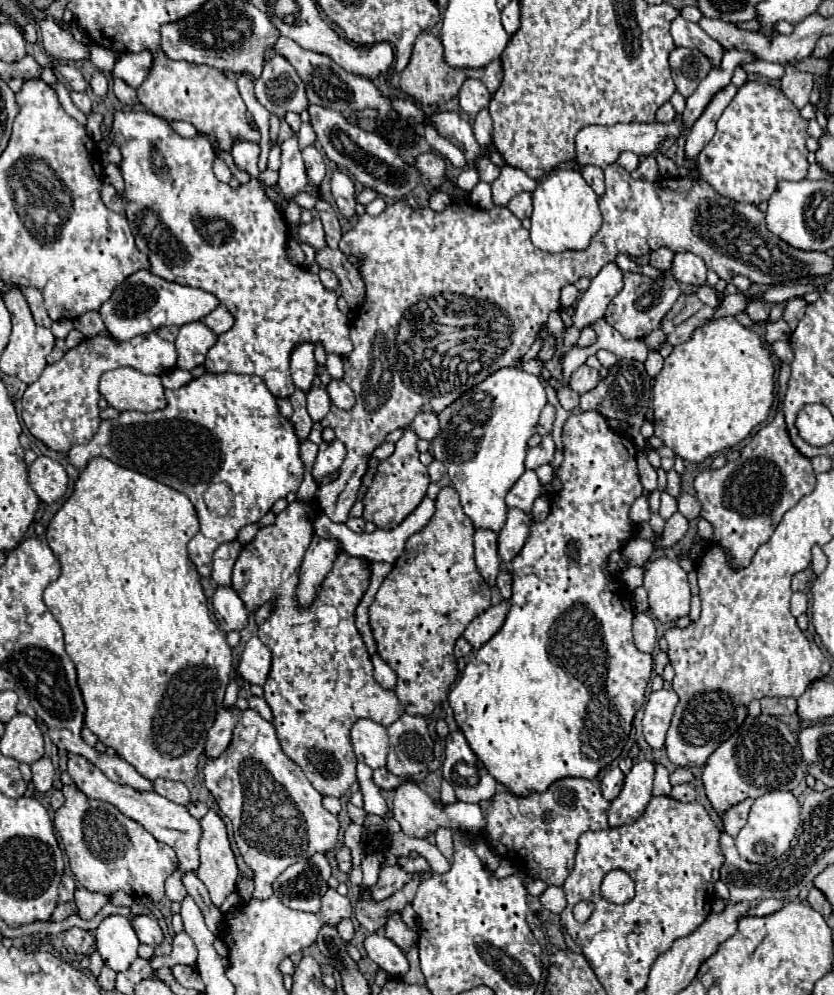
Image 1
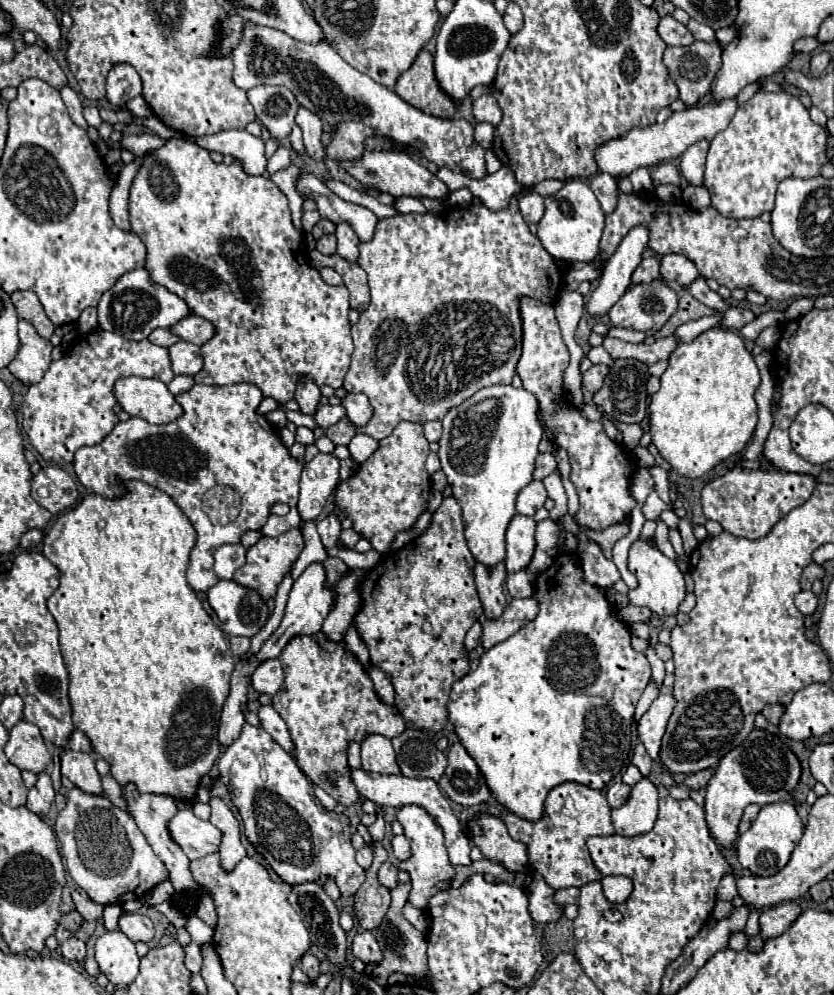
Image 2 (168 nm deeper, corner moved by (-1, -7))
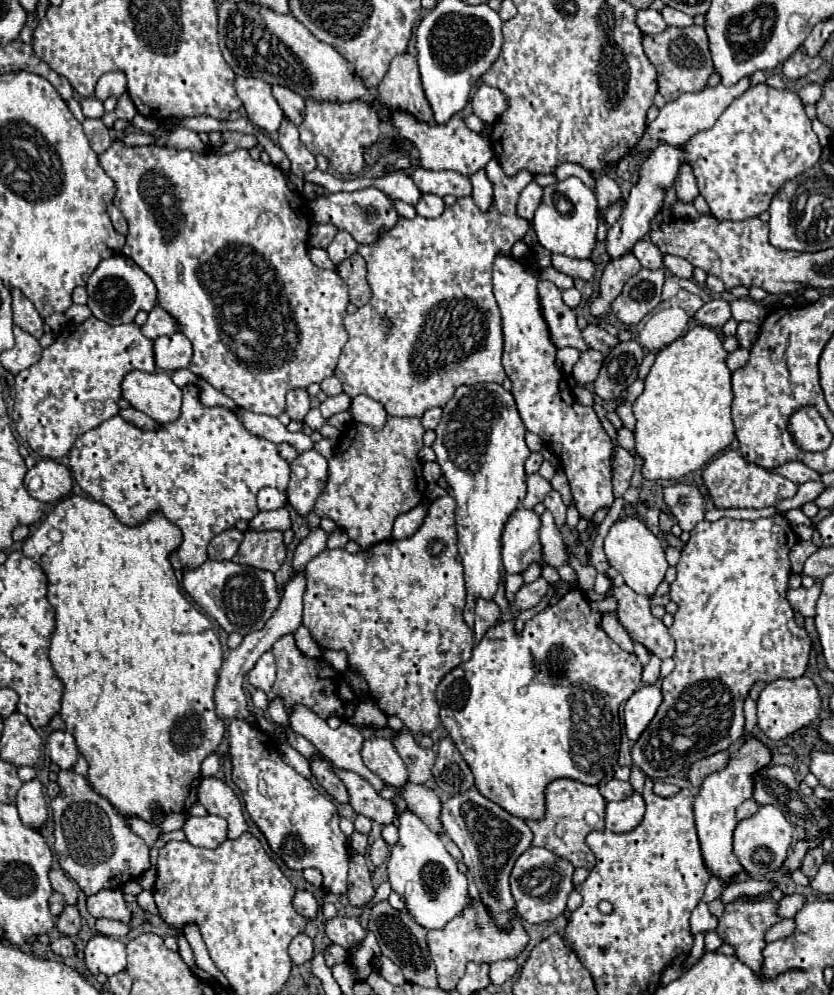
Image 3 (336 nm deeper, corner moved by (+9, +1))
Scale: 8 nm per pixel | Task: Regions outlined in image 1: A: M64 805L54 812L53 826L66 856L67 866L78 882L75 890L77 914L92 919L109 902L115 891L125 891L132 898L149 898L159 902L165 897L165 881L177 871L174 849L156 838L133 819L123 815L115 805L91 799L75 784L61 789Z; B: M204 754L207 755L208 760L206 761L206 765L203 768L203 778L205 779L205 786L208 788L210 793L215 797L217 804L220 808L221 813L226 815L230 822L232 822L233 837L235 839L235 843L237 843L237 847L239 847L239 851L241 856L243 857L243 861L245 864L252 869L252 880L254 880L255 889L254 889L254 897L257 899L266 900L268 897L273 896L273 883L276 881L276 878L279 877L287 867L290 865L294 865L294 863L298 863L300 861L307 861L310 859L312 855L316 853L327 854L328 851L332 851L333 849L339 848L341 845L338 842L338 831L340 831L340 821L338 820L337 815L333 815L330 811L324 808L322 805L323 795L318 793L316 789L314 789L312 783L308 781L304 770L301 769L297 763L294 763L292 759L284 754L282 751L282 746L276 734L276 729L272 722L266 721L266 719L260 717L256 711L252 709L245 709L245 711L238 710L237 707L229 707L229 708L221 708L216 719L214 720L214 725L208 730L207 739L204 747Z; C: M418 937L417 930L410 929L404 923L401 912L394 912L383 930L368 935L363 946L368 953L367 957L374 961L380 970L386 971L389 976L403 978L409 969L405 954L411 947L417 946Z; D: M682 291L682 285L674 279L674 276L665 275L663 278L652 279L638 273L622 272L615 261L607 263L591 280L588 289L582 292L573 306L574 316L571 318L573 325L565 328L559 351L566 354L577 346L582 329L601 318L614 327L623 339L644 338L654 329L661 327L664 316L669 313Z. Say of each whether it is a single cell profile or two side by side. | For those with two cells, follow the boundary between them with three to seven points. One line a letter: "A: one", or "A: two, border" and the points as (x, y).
A: two, border (78, 885), (80, 884), (87, 890), (101, 892), (108, 896)
B: two, border (241, 711), (237, 716), (237, 722), (234, 725), (227, 747), (215, 757), (208, 758)
C: two, border (382, 931), (393, 942), (404, 954)
D: two, border (625, 272), (622, 275), (622, 288), (605, 308), (603, 317)

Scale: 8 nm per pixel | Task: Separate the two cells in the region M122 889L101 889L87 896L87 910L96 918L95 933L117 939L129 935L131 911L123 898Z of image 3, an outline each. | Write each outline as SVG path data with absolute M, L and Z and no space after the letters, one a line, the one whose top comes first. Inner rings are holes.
M101 889L99 892L87 896L87 910L96 919L112 918L128 924L131 911L123 898L122 889Z
M101 918L96 920L95 933L104 934L104 936L112 936L117 939L129 935L130 927L120 920L113 920L112 918Z

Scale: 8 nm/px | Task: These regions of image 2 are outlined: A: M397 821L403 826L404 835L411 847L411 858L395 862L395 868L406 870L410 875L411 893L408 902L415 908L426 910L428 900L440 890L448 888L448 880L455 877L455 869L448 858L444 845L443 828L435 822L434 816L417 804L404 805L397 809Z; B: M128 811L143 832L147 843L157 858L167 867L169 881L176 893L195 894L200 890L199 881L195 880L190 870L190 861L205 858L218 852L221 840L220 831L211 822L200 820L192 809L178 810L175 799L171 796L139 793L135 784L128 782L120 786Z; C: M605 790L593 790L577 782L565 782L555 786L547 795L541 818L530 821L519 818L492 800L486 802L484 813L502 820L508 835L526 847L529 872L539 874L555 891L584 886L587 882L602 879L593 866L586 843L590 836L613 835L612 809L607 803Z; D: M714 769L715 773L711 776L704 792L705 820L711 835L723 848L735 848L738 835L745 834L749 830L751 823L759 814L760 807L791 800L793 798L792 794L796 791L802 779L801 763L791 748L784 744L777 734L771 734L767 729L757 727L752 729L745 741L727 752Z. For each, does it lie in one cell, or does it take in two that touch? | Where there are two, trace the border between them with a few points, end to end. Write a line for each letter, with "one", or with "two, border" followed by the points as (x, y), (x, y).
A: one
B: two, border (178, 810), (167, 821), (166, 828), (170, 838), (190, 860)
C: one
D: two, border (759, 807), (755, 803), (751, 803), (742, 812), (737, 825), (738, 834)

